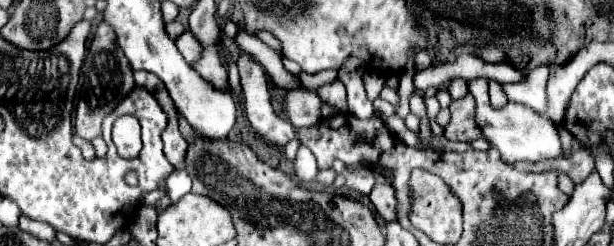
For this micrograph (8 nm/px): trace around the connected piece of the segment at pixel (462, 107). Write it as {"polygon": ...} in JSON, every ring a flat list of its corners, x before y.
{"polygon":[[468,94,450,104,451,120,444,128,444,136,451,141,474,142,482,138,476,124,476,100]]}

